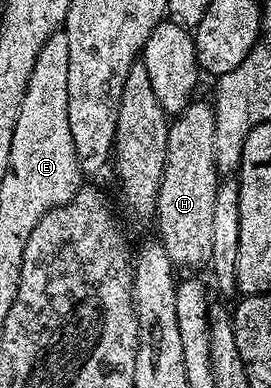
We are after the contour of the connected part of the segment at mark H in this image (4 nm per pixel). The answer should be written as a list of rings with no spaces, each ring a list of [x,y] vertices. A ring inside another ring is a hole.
[[[193,98],[185,111],[181,111],[168,125],[168,144],[166,145],[166,165],[156,198],[154,224],[160,230],[158,241],[166,249],[173,268],[200,267],[211,261],[211,241],[213,240],[213,212],[215,195],[221,183],[221,174],[216,170],[214,153],[214,109],[209,100]]]

